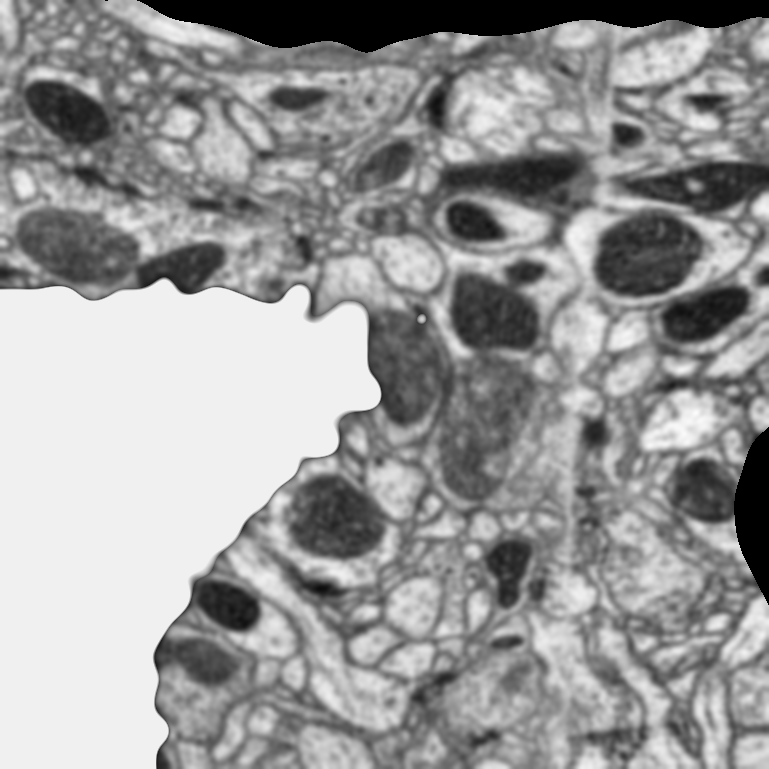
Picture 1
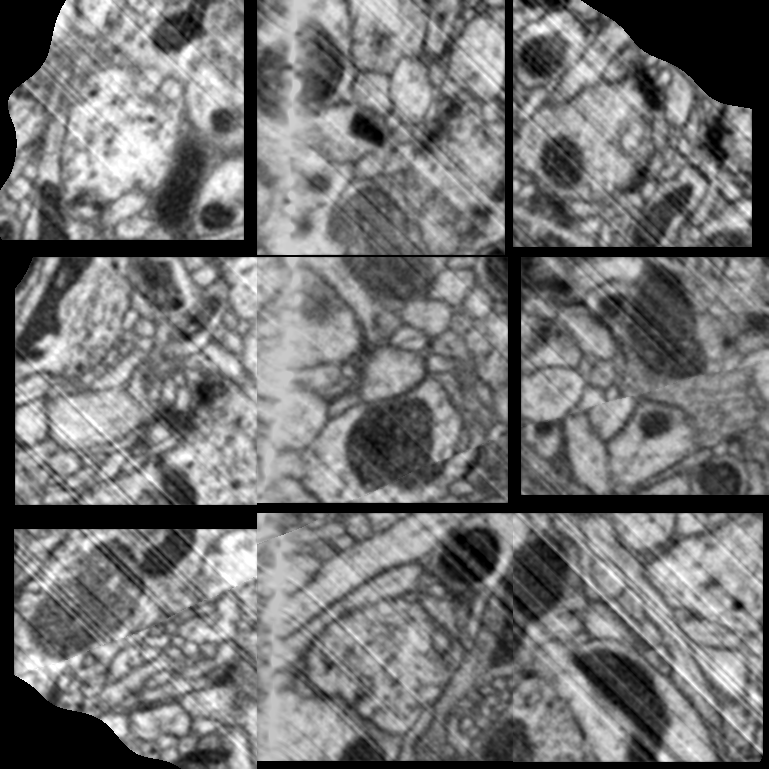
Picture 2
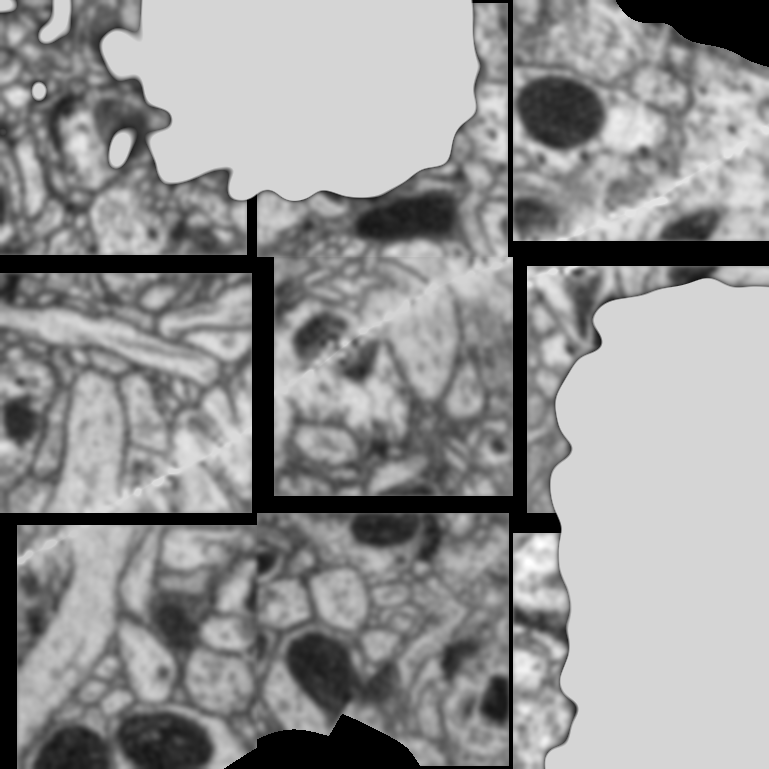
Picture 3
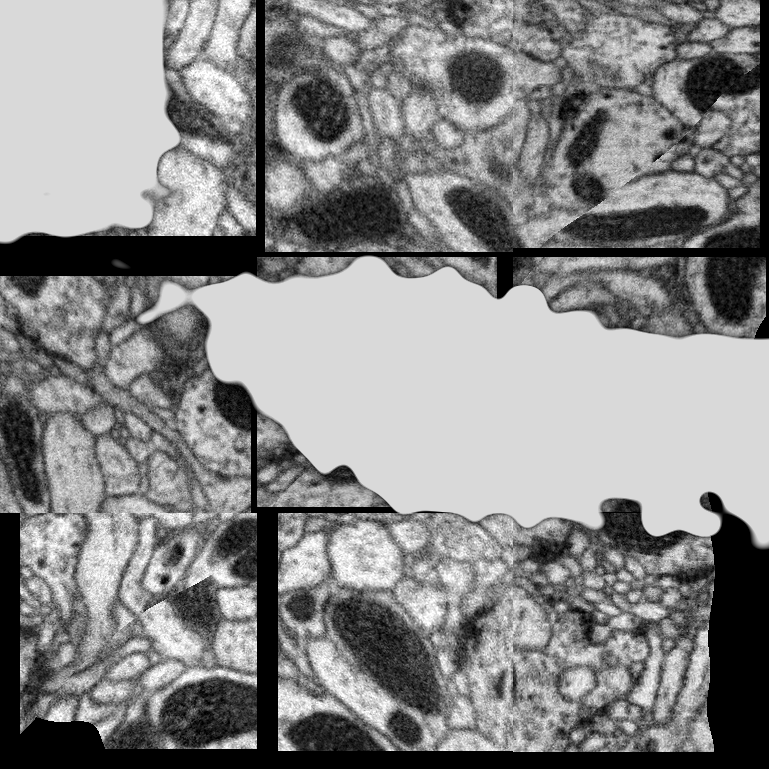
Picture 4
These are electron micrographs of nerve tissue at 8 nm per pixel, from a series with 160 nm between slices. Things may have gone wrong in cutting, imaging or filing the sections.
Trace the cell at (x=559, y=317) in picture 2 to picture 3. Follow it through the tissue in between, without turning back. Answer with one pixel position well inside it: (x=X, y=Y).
(x=377, y=644)

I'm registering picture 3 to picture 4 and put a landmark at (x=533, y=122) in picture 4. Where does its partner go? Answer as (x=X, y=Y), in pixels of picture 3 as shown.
(x=633, y=189)

